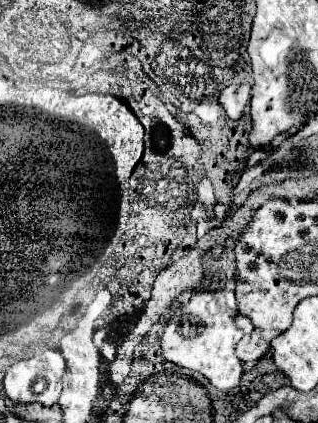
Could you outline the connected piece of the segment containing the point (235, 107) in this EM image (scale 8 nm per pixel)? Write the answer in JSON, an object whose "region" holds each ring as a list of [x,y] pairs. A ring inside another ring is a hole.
{"region":[[[229,85],[221,91],[219,103],[231,119],[239,119],[245,107],[251,101],[251,87],[249,85]]]}

